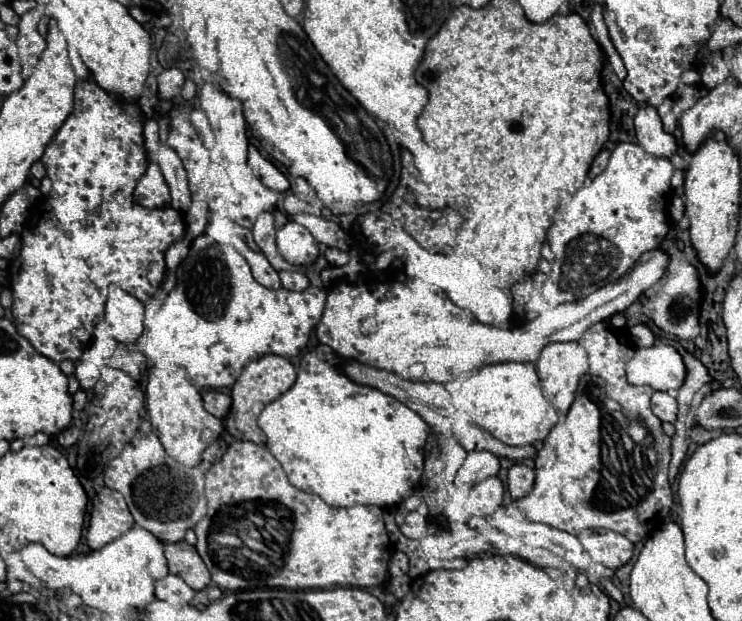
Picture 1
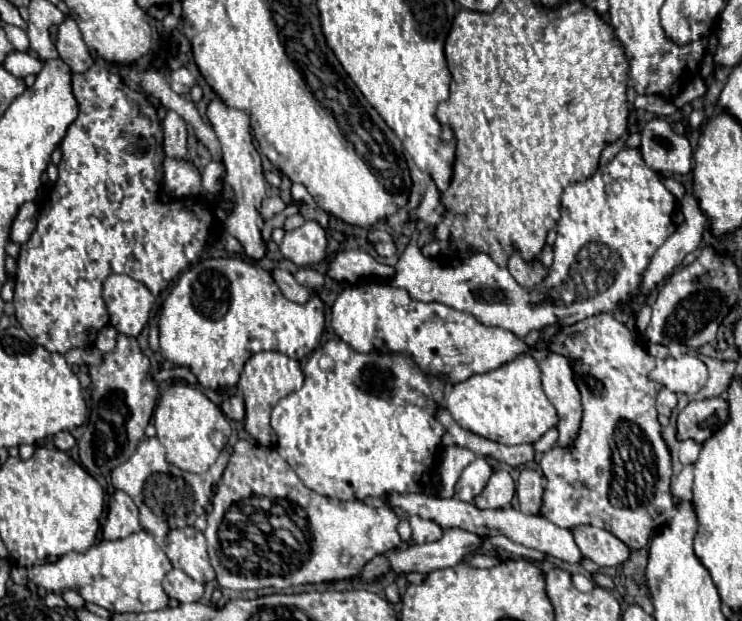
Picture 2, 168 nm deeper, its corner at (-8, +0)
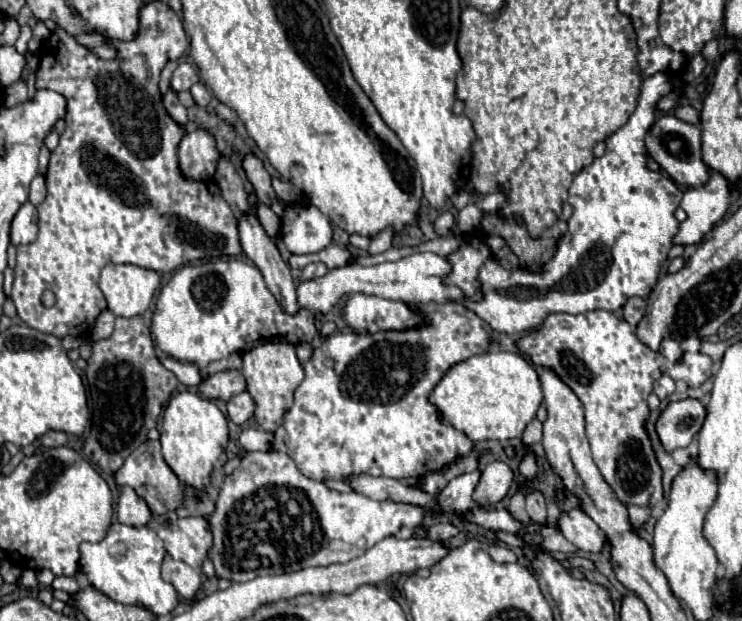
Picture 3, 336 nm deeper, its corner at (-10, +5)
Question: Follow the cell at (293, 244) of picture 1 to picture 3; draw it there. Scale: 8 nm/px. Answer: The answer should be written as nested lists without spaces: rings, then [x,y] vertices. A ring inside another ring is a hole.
[[[288,203],[282,215],[280,237],[290,253],[318,253],[332,243],[332,227],[328,217],[314,205]]]

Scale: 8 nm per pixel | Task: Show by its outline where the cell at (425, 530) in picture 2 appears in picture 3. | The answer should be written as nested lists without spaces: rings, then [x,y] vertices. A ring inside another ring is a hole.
[[[436,523],[428,529],[428,539],[432,541],[448,541],[454,535],[458,535],[458,529],[452,523]]]

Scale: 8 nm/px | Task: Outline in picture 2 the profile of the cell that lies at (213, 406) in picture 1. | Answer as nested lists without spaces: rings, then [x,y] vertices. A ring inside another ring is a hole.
[[[230,396],[222,402],[222,412],[230,418],[230,420],[236,420],[240,422],[244,418],[244,400],[242,398],[236,398],[236,396]]]

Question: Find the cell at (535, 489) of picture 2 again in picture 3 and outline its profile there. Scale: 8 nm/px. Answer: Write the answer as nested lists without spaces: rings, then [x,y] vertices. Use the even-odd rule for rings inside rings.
[[[532,491],[526,495],[526,511],[534,523],[538,525],[546,523],[546,503],[540,491]]]

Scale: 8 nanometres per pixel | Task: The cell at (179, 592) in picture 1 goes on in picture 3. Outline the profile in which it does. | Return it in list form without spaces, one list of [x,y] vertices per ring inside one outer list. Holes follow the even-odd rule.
[[[166,555],[164,563],[162,563],[162,579],[172,583],[184,599],[192,599],[202,583],[200,569],[194,569],[194,567],[186,565],[184,561],[176,561],[170,555]]]

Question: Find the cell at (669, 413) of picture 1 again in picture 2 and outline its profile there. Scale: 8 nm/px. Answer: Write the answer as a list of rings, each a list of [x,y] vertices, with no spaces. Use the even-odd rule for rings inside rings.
[[[662,388],[658,392],[658,396],[656,396],[656,410],[658,410],[658,414],[670,418],[672,412],[674,412],[674,408],[676,408],[676,404],[678,404],[678,398],[676,398],[674,392],[670,392],[666,388]]]

